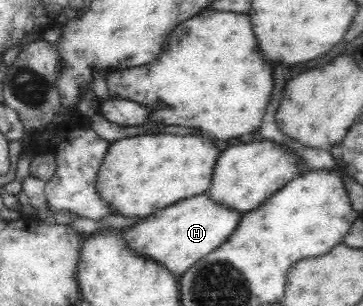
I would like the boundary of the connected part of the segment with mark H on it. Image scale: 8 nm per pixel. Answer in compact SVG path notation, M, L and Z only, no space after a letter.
M209 192L188 196L144 217L141 222L122 229L125 244L132 250L165 266L180 278L195 262L224 244L234 232L242 212L216 202Z

